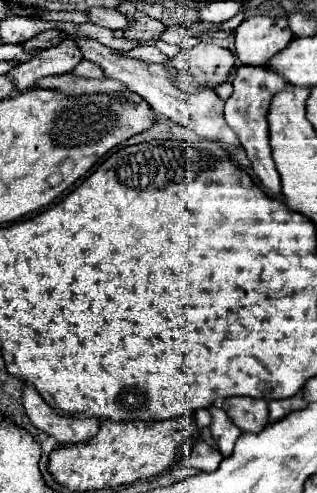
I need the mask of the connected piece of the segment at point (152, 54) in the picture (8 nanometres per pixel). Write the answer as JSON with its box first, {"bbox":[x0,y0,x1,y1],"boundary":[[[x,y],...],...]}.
{"bbox":[118,45,168,63],"boundary":[[[140,45],[140,47],[134,47],[132,51],[118,52],[121,55],[132,57],[135,59],[142,59],[142,61],[152,61],[152,63],[166,63],[168,57],[162,55],[154,45]]]}

